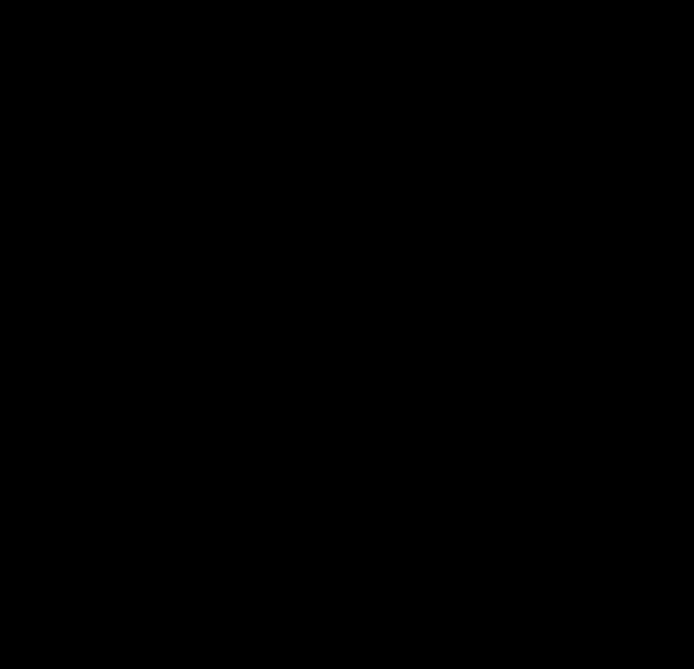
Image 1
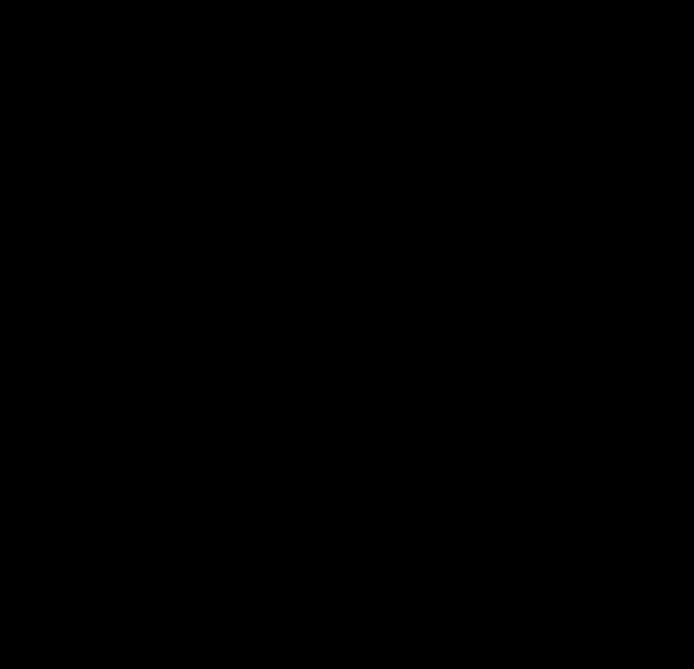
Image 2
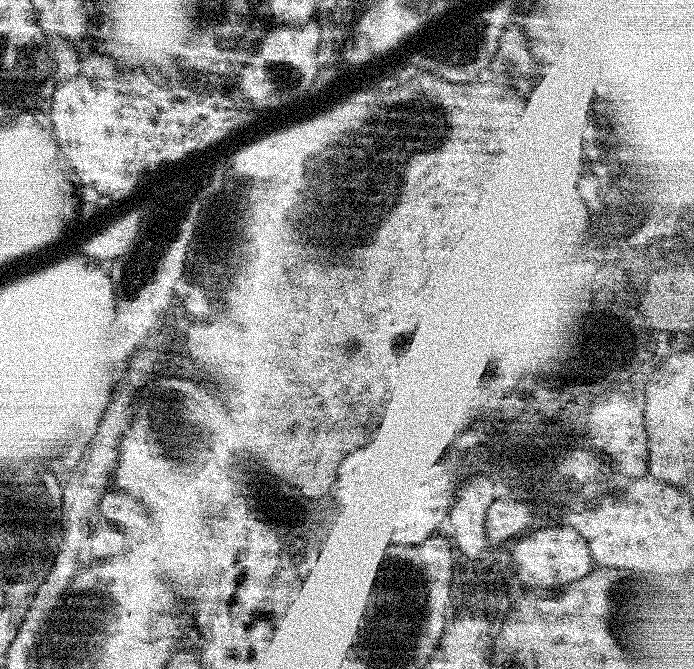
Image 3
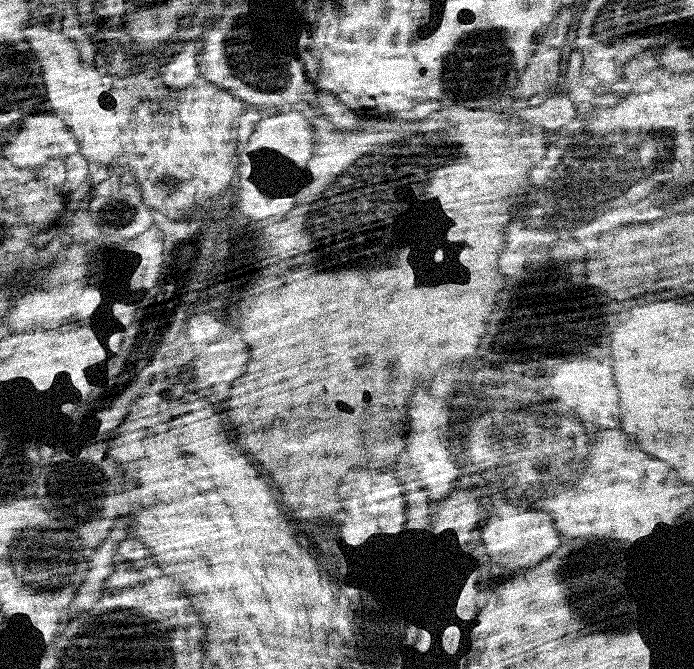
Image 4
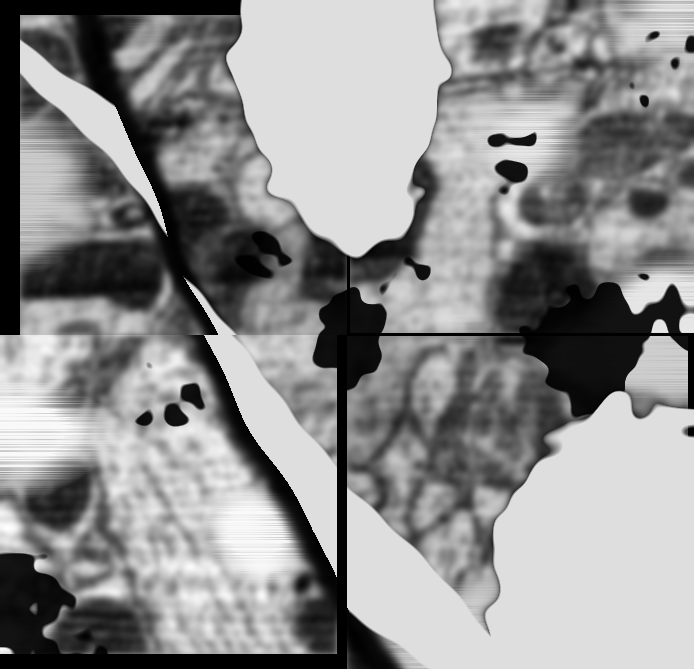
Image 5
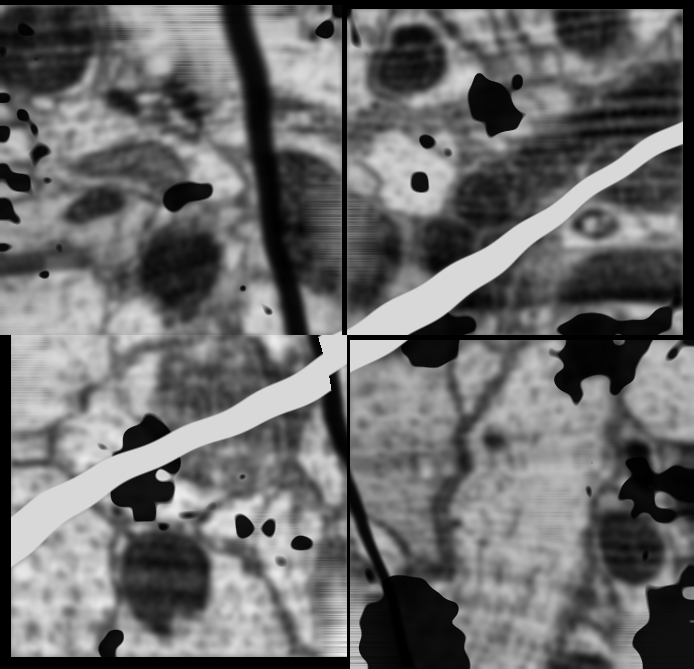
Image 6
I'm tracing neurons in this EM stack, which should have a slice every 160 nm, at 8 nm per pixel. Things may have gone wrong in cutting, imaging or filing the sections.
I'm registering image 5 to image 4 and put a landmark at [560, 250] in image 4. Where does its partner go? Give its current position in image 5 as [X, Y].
[575, 238]

